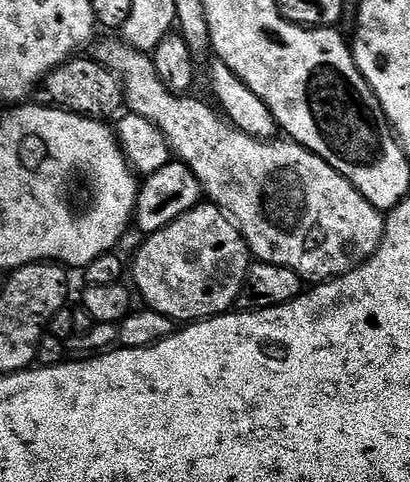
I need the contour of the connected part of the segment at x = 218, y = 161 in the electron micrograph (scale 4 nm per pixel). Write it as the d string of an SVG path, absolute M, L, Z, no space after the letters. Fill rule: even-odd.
M128 46L120 47L121 48L111 49L110 52L107 53L105 57L103 57L103 63L106 68L110 68L110 70L120 75L123 81L123 87L125 89L125 104L127 105L128 111L135 115L141 115L143 119L149 119L152 124L156 124L159 131L161 131L166 140L168 140L168 144L172 149L172 155L176 157L180 163L186 164L188 168L193 171L195 178L201 184L202 193L204 193L204 195L208 197L208 199L212 201L216 207L220 208L221 211L224 212L226 216L230 217L233 223L237 225L238 230L241 231L242 238L244 238L249 244L250 253L252 253L252 255L256 257L260 263L274 264L275 266L287 266L291 270L298 272L302 278L302 281L305 282L324 282L326 280L344 276L346 272L353 271L354 268L357 268L361 264L365 263L369 257L377 253L377 247L379 247L381 244L381 239L385 233L385 216L375 206L371 206L371 202L367 202L367 198L363 198L363 194L360 192L360 190L357 189L356 183L354 183L350 177L348 180L348 178L345 177L343 173L336 172L336 170L332 168L332 163L330 163L329 160L319 158L316 152L308 152L302 144L295 144L288 138L257 140L254 138L254 136L243 134L240 132L240 130L238 130L238 128L234 128L228 120L218 115L216 111L213 113L212 110L209 109L203 101L192 100L192 95L189 94L178 94L176 92L172 92L171 90L167 90L167 86L163 86L163 82L157 76L157 71L153 65L152 55L140 52L139 50L135 50L134 48ZM273 164L289 164L289 166L297 168L299 172L297 172L297 188L295 188L295 200L287 200L287 202L285 202L285 206L283 206L283 210L281 210L279 218L275 220L275 226L271 228L267 222L263 222L263 220L259 218L259 216L261 216L261 212L259 212L257 200L259 200L259 192L261 192L261 182L265 180L265 176L267 176L269 172L273 172ZM303 172L305 172L307 176L313 176L313 184L309 184L309 192L307 192L307 176L303 176Z

